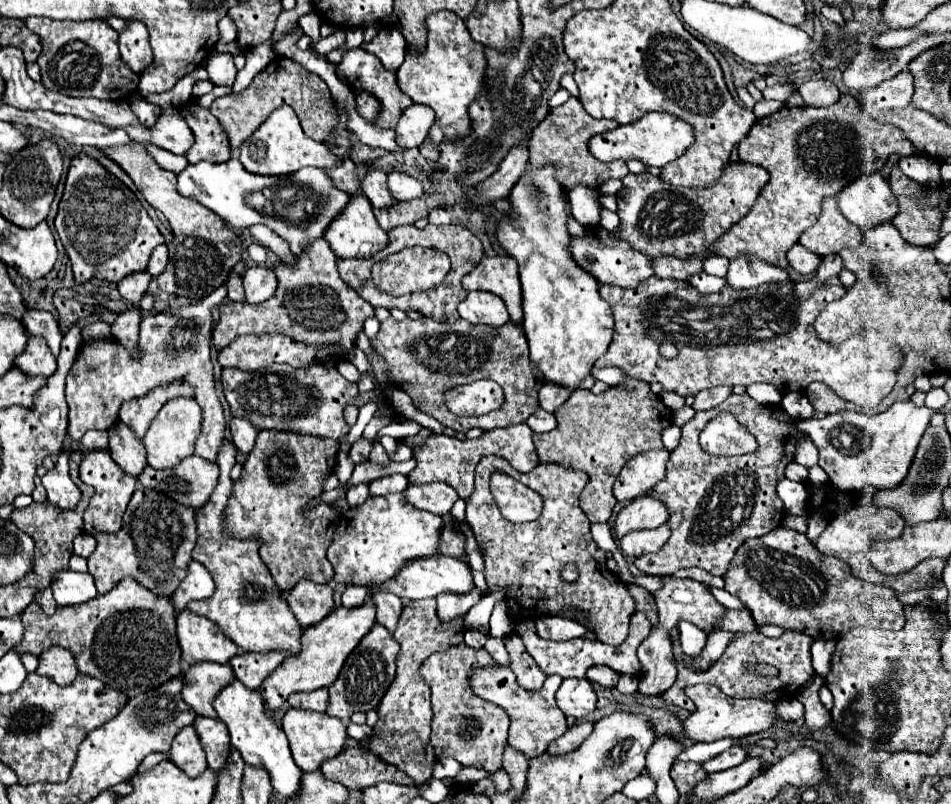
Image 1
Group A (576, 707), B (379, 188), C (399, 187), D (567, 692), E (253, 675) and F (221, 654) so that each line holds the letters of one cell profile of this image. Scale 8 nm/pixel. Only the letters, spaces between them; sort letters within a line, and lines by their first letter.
A D
B
C
E
F

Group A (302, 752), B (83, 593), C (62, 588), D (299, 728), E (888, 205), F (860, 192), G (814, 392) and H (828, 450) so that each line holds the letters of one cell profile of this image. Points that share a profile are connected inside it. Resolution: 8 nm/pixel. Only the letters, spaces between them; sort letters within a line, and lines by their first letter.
A D
B C
E F
G
H

